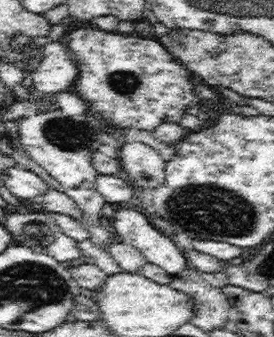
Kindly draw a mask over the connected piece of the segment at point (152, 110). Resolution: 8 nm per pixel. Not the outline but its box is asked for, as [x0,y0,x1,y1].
[66,29,203,132]

